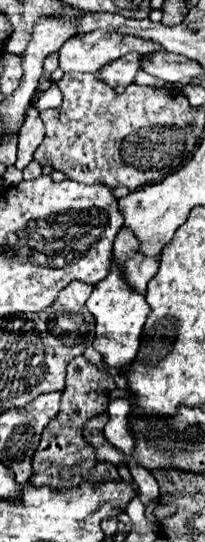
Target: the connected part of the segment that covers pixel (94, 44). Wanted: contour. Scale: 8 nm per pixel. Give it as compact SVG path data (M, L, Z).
M93 30L81 36L73 36L61 46L59 52L59 66L63 72L99 72L109 66L119 56L129 52L149 54L163 48L157 48L153 42L135 38L135 36L121 36L115 32L101 32Z

